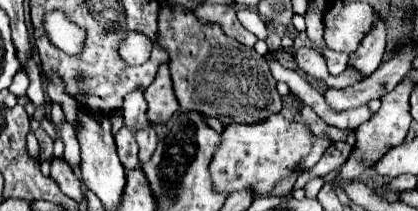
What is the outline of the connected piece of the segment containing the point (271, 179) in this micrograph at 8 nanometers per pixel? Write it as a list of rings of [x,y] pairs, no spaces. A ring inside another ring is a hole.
[[[280,113],[270,115],[270,119],[266,119],[266,123],[260,123],[254,127],[242,127],[242,125],[226,127],[222,131],[222,143],[214,155],[214,163],[210,163],[210,175],[214,179],[214,185],[218,187],[218,191],[226,191],[226,193],[250,187],[252,191],[256,191],[256,195],[268,195],[274,189],[274,183],[286,175],[292,175],[292,171],[298,167],[302,157],[308,155],[310,135],[312,135],[312,131],[304,121],[290,123],[290,121],[282,119]]]

